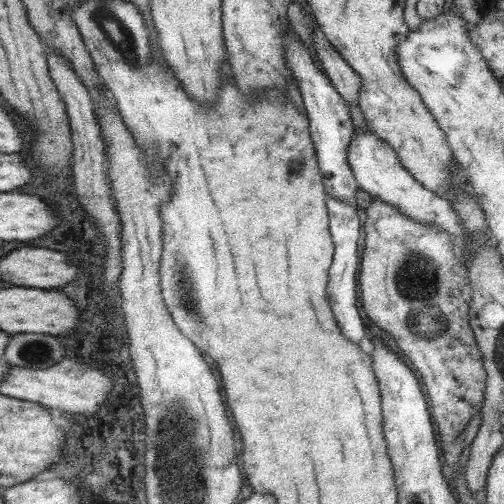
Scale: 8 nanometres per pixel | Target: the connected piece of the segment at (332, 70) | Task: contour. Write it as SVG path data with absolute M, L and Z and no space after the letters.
M312 17L312 42L318 60L321 62L325 74L332 80L332 85L340 93L348 107L357 106L359 88L361 88L361 77L351 70L347 62L339 56L339 53L327 42L325 34L321 32L317 22Z

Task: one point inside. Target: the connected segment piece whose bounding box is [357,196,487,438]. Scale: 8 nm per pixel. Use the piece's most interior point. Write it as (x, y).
(412, 286)

